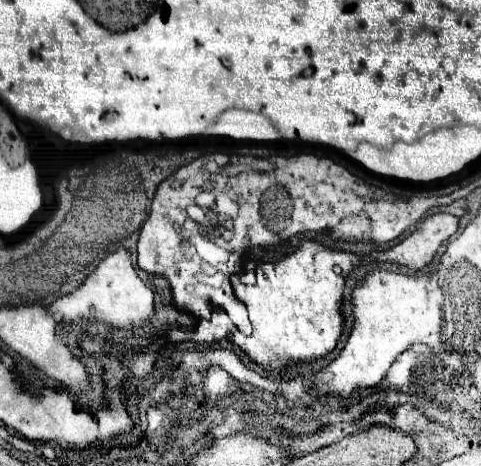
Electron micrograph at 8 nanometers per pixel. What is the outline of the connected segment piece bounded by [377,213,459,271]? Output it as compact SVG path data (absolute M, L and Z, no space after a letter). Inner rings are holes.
M449 213L431 215L419 225L419 229L407 235L399 245L387 251L377 251L377 261L399 263L419 271L433 259L439 245L457 231L457 223L459 223L457 217Z

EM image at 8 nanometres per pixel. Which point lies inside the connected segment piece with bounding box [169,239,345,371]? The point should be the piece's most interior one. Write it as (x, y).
(295, 307)

